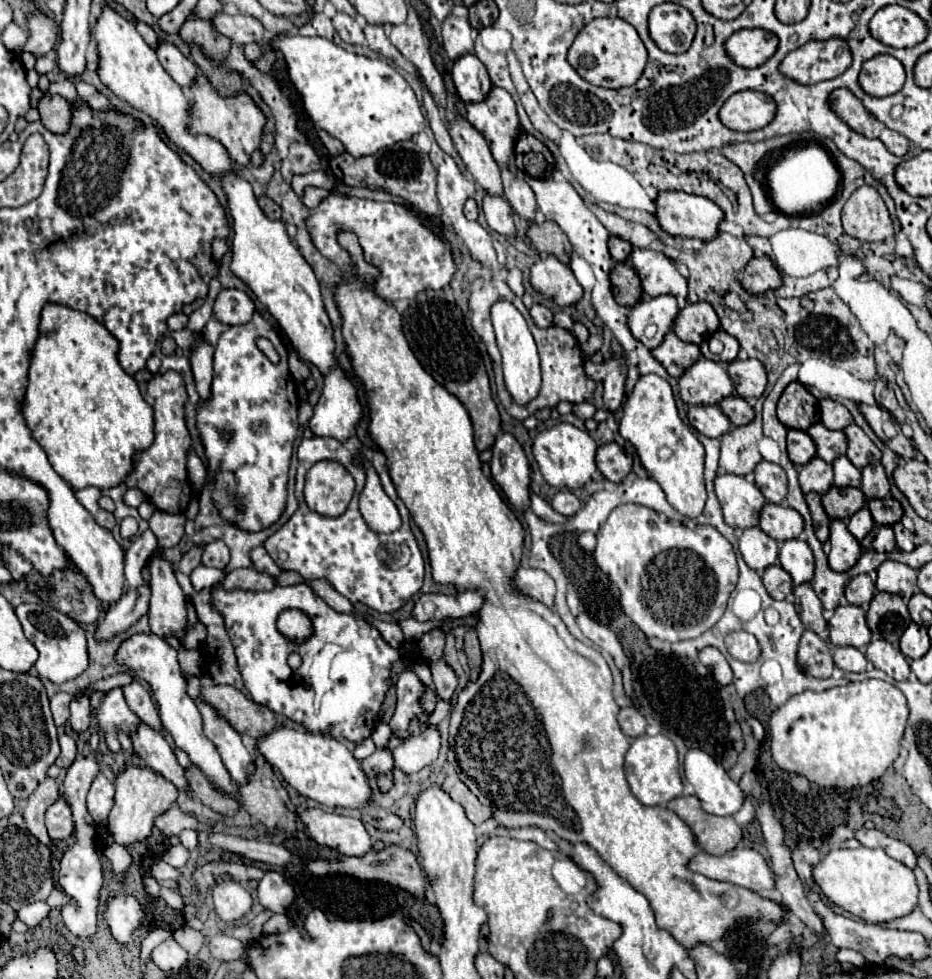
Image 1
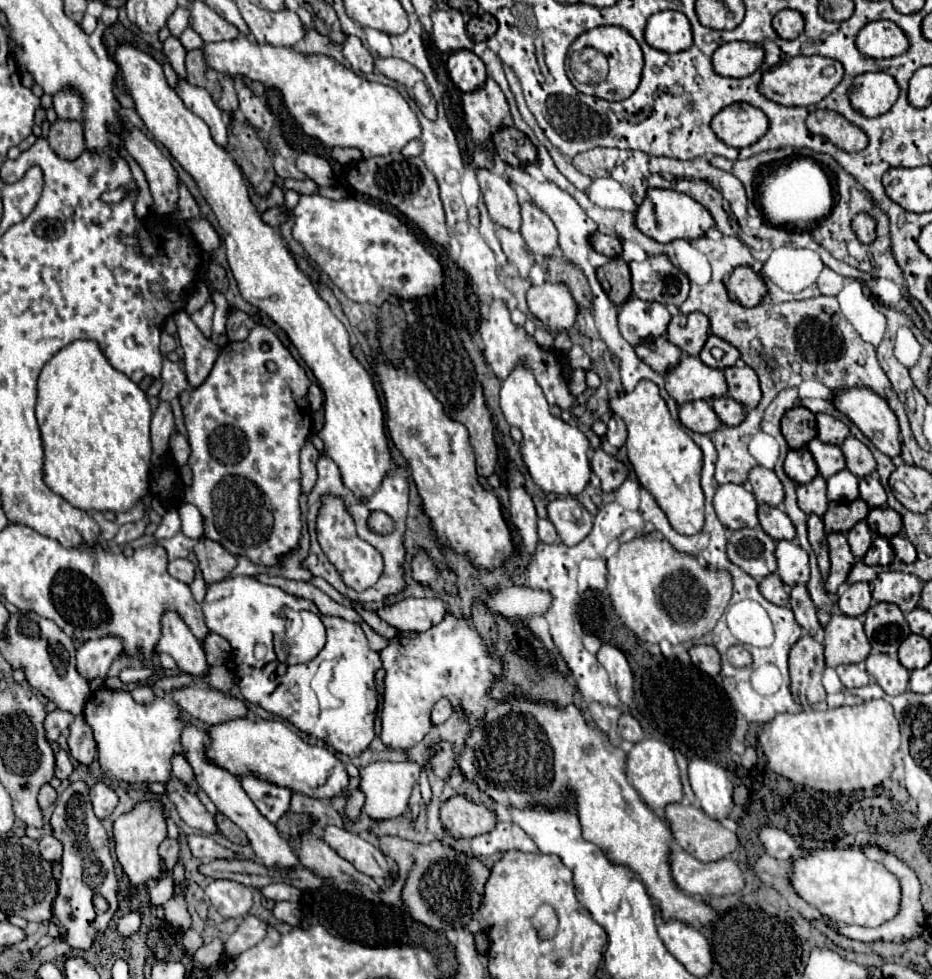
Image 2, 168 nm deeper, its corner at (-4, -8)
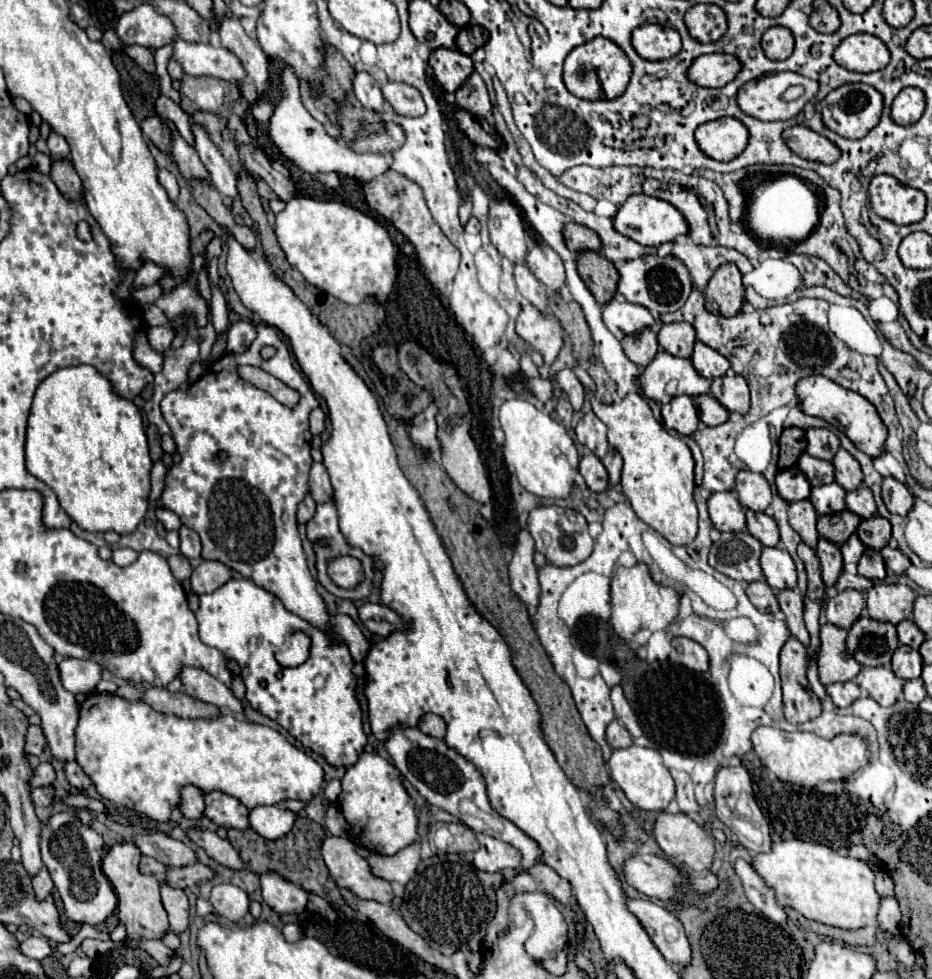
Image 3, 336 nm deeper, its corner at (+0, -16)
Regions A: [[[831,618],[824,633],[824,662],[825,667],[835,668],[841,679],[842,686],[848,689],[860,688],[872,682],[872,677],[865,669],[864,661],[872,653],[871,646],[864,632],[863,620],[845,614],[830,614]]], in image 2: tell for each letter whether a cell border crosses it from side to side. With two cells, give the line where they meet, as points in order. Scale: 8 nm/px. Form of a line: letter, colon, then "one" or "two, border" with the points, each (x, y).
A: two, border (863, 663), (841, 664), (835, 668)

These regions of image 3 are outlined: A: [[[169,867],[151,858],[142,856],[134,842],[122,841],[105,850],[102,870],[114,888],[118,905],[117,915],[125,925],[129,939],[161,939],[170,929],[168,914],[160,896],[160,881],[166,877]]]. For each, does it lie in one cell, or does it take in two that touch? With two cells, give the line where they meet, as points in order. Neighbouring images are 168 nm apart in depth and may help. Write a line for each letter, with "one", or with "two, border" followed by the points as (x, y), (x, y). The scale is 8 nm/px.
A: two, border (142, 856), (138, 867), (144, 873), (152, 873), (160, 880)

